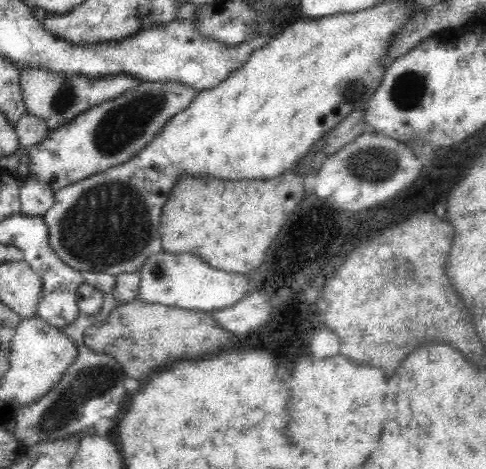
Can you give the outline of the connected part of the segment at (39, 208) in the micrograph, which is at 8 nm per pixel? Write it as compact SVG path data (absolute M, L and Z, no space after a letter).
M25 176L20 185L20 212L31 217L43 217L54 206L54 193L37 177Z

